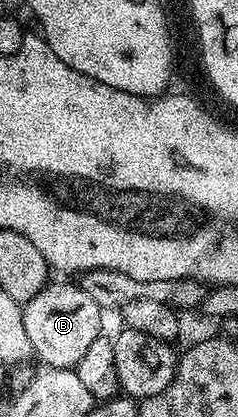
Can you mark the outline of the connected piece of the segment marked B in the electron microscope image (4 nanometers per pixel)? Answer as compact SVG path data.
M48 282L46 287L41 289L41 293L37 293L37 297L33 297L28 303L22 304L25 334L32 345L34 358L40 359L40 364L49 367L70 367L74 369L77 361L81 361L81 356L89 349L89 345L93 345L93 341L97 341L99 335L104 334L103 316L105 311L99 307L93 298L89 297L85 289L80 287L78 282L73 283L55 283Z

